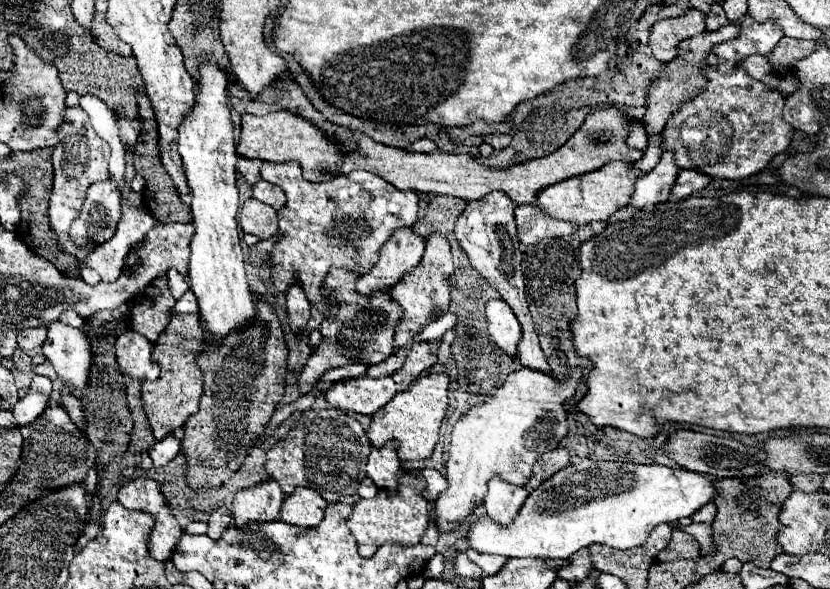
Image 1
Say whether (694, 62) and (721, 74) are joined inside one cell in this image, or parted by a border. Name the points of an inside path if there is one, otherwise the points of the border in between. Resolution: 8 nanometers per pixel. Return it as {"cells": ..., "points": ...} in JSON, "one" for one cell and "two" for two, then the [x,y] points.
{"cells":"two","points":[[661,135],[666,128],[668,119],[675,115],[684,103],[695,99],[701,92],[704,92],[707,85],[705,74],[705,66],[707,65]]}

